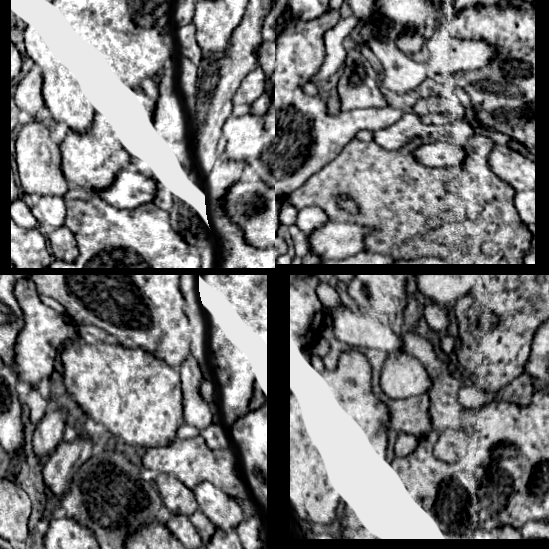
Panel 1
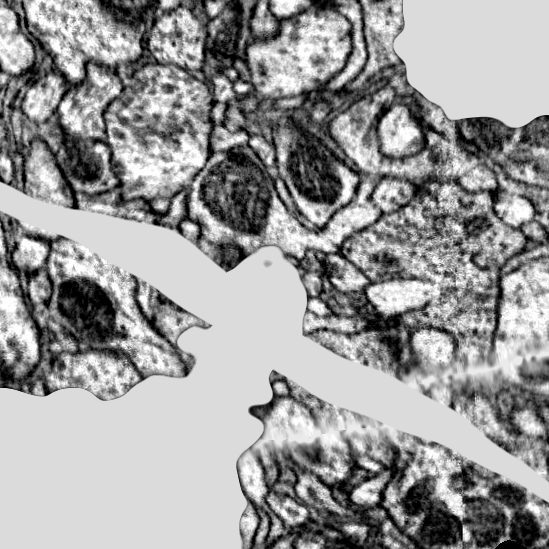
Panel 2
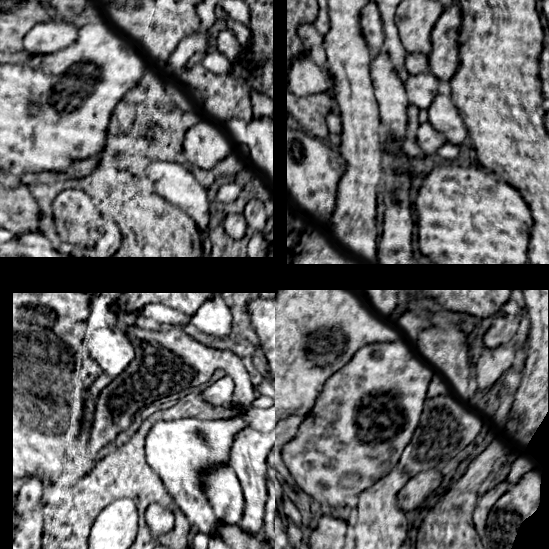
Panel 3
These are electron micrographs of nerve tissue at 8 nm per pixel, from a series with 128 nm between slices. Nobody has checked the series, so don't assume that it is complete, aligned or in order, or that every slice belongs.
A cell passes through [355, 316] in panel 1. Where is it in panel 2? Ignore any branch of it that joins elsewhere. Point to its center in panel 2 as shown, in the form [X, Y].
[317, 306]

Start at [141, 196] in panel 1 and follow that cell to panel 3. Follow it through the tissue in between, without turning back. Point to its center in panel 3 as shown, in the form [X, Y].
[445, 428]

